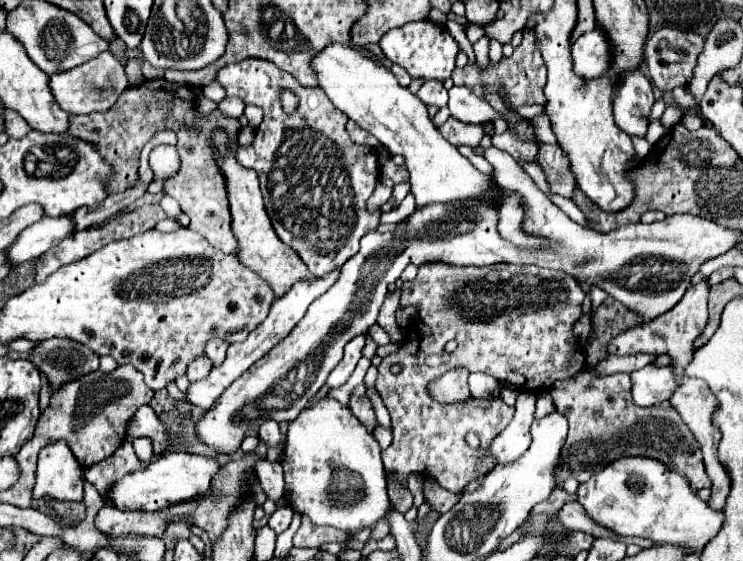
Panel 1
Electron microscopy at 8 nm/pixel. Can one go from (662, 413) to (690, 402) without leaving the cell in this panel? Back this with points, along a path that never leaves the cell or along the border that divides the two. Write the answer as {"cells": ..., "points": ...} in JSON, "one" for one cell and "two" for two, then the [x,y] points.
{"cells":"two","points":[[670,400],[672,407],[680,414],[684,423],[690,428],[690,431],[696,438],[697,444],[699,444],[701,449],[701,456],[703,456]]}

